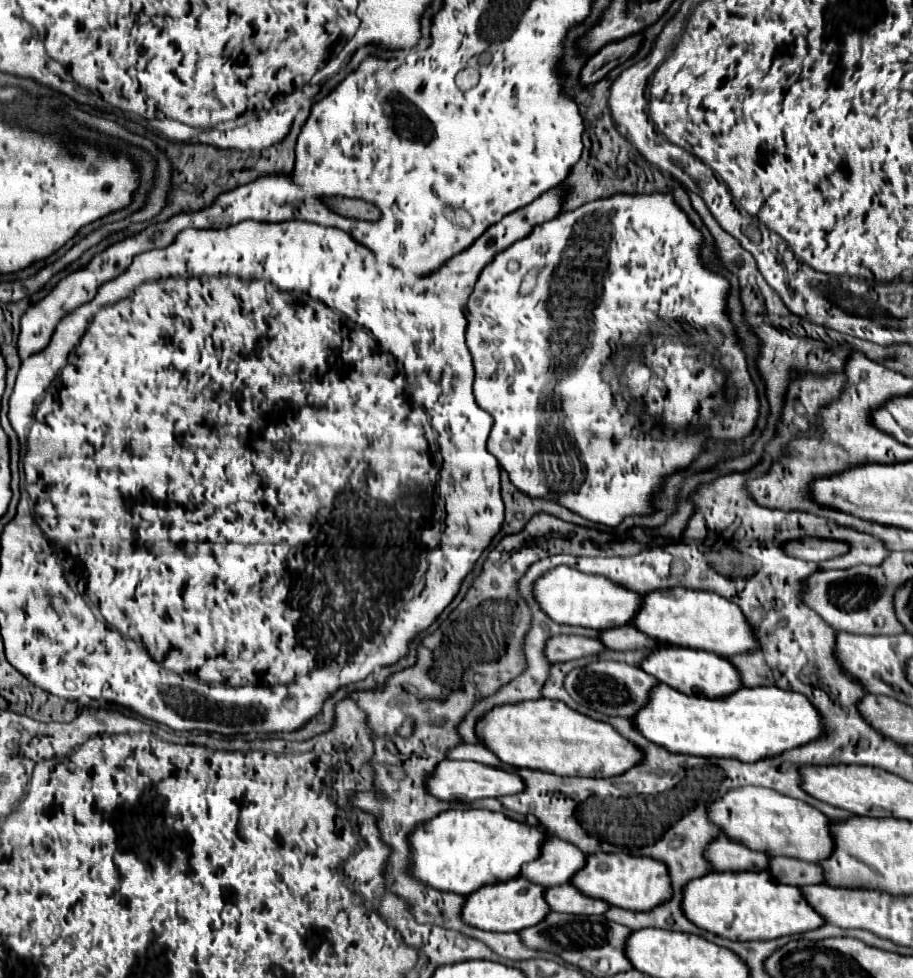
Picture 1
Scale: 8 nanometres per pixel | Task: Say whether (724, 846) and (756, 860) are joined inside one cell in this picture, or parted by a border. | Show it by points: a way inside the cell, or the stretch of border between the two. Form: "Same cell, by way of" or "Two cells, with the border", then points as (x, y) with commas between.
Same cell, by way of (741, 849)

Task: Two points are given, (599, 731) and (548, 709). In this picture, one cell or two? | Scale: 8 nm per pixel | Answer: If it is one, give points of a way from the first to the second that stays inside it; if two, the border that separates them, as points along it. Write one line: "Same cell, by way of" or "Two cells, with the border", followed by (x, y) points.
Same cell, by way of (598, 738)

